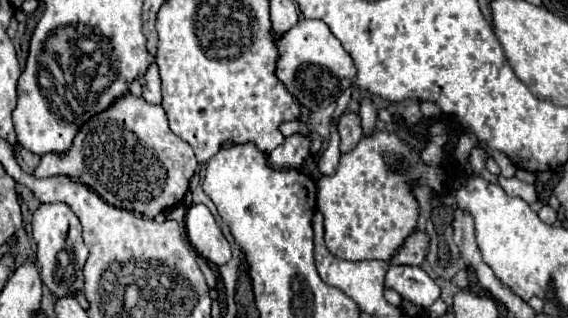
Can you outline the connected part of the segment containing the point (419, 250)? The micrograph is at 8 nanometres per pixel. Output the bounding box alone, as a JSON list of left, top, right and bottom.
[390,231,428,265]

